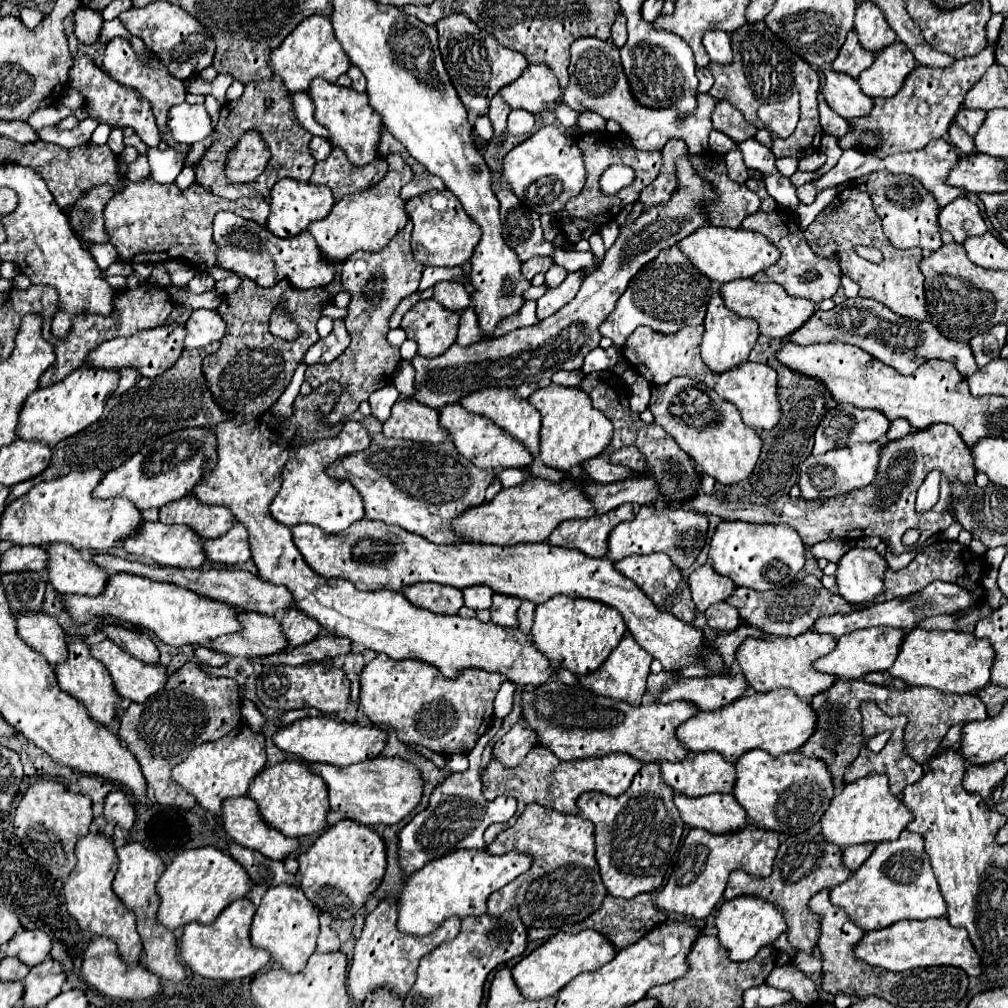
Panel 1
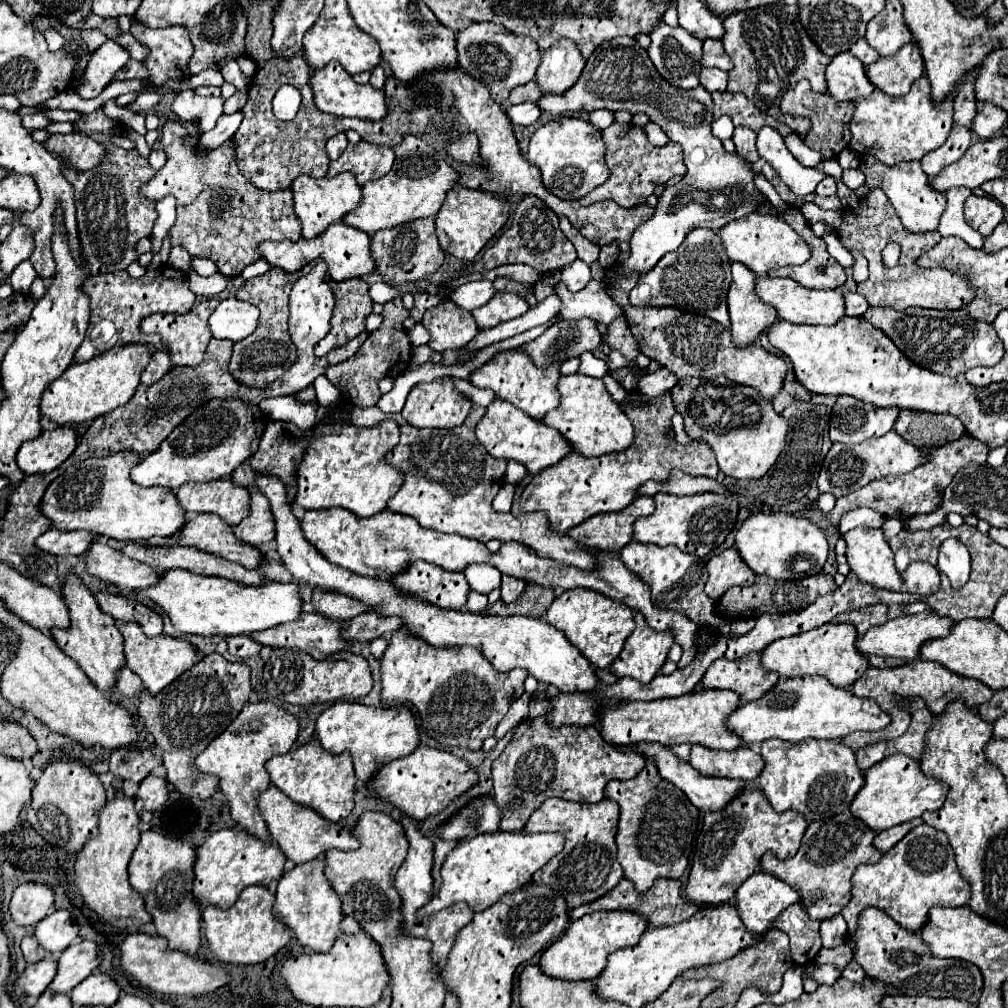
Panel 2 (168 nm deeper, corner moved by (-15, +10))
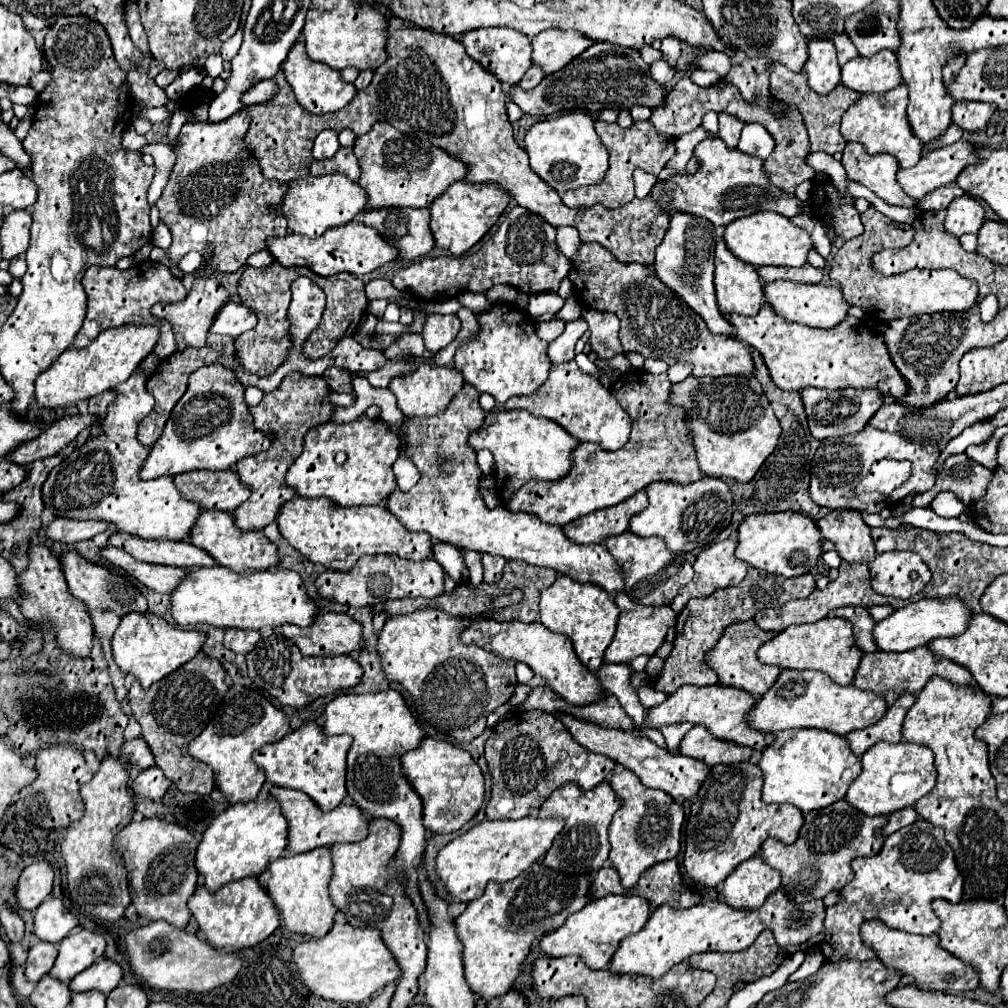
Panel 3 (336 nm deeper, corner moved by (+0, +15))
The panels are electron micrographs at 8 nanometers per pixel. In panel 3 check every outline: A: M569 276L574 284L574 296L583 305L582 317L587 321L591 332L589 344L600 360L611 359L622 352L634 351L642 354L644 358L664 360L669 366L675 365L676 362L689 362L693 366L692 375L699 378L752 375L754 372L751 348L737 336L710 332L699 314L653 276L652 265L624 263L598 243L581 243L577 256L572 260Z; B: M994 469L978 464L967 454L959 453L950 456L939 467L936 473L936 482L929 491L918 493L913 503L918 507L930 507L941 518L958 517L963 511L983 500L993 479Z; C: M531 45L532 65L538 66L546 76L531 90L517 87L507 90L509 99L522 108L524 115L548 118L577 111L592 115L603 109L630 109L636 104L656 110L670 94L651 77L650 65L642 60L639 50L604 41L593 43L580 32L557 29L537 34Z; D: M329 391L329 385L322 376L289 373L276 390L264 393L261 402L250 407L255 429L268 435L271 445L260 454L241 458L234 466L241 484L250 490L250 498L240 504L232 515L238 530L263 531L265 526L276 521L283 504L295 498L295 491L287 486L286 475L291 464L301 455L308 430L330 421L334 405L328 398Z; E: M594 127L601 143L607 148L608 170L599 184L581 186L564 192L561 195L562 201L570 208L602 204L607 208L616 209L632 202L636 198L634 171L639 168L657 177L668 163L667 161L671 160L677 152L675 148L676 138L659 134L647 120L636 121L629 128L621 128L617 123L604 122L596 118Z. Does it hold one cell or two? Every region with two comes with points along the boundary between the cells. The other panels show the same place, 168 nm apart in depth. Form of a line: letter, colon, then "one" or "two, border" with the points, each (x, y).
A: two, border (583, 306), (611, 311), (618, 317), (618, 337), (620, 346), (624, 351)
B: two, border (930, 506), (930, 502), (941, 491), (948, 490), (966, 509)
C: two, border (594, 43), (590, 44), (560, 69), (546, 75)
D: one
E: one

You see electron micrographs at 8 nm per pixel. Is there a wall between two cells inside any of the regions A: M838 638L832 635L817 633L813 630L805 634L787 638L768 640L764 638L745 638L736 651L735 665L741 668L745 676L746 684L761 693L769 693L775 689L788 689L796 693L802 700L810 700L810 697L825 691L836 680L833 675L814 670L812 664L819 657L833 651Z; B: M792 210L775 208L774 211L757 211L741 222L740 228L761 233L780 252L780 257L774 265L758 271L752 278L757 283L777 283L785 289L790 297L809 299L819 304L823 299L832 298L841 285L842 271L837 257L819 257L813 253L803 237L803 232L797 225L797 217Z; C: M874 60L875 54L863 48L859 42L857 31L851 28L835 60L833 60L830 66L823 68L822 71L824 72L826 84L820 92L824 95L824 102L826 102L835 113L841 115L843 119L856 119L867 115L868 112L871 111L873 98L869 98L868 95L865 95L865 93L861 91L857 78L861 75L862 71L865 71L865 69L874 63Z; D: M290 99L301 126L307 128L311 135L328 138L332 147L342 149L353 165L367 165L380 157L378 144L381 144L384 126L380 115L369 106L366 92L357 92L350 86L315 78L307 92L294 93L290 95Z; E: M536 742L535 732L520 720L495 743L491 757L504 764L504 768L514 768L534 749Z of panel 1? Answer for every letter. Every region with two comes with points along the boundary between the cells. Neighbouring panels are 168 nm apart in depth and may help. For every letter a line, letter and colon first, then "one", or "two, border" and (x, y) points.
A: one
B: one
C: two, border (831, 66), (833, 70), (845, 72), (856, 79)
D: two, border (305, 92), (310, 96), (314, 105), (314, 118), (327, 131), (328, 137)
E: one

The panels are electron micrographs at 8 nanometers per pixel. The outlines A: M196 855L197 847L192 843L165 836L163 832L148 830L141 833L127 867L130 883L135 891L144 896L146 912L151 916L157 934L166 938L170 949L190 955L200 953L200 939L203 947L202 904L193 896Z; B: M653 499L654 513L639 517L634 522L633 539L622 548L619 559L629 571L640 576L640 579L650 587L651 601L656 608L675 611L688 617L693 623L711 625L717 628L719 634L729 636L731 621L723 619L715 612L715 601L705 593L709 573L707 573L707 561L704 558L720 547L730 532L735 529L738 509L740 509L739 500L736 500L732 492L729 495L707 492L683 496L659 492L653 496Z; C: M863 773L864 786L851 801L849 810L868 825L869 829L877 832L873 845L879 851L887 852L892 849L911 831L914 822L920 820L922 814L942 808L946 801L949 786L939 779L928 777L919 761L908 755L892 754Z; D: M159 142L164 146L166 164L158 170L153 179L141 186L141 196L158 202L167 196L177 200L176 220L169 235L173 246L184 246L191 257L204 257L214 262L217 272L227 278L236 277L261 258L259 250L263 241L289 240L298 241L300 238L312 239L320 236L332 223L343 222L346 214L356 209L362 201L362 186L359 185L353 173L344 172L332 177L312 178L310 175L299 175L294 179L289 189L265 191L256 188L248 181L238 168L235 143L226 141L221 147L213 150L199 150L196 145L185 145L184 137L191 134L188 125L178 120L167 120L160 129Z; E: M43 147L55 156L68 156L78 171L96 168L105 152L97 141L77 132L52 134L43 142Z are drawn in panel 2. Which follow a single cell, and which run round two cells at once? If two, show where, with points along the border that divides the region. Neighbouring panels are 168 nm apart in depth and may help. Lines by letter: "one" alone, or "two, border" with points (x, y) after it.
A: one
B: two, border (633, 539), (659, 546), (677, 546), (684, 552), (703, 558)
C: two, border (913, 822), (903, 822), (877, 832)
D: two, border (291, 187), (293, 209), (300, 222), (302, 237)
E: one

